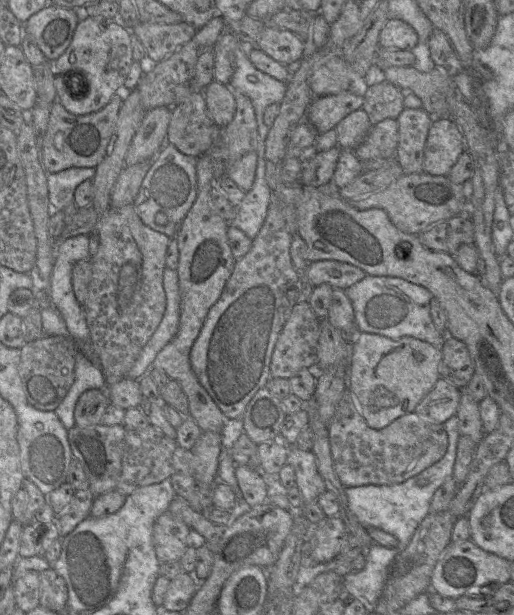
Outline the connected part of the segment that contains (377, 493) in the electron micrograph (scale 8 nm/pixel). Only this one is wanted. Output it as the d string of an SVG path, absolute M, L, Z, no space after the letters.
M457 415L450 417L443 426L448 434L447 451L439 461L421 473L399 484L363 485L345 489L349 508L358 521L365 527L379 528L395 536L400 551L408 545L419 524L430 513L431 500L436 490L448 477L453 476L460 437Z

